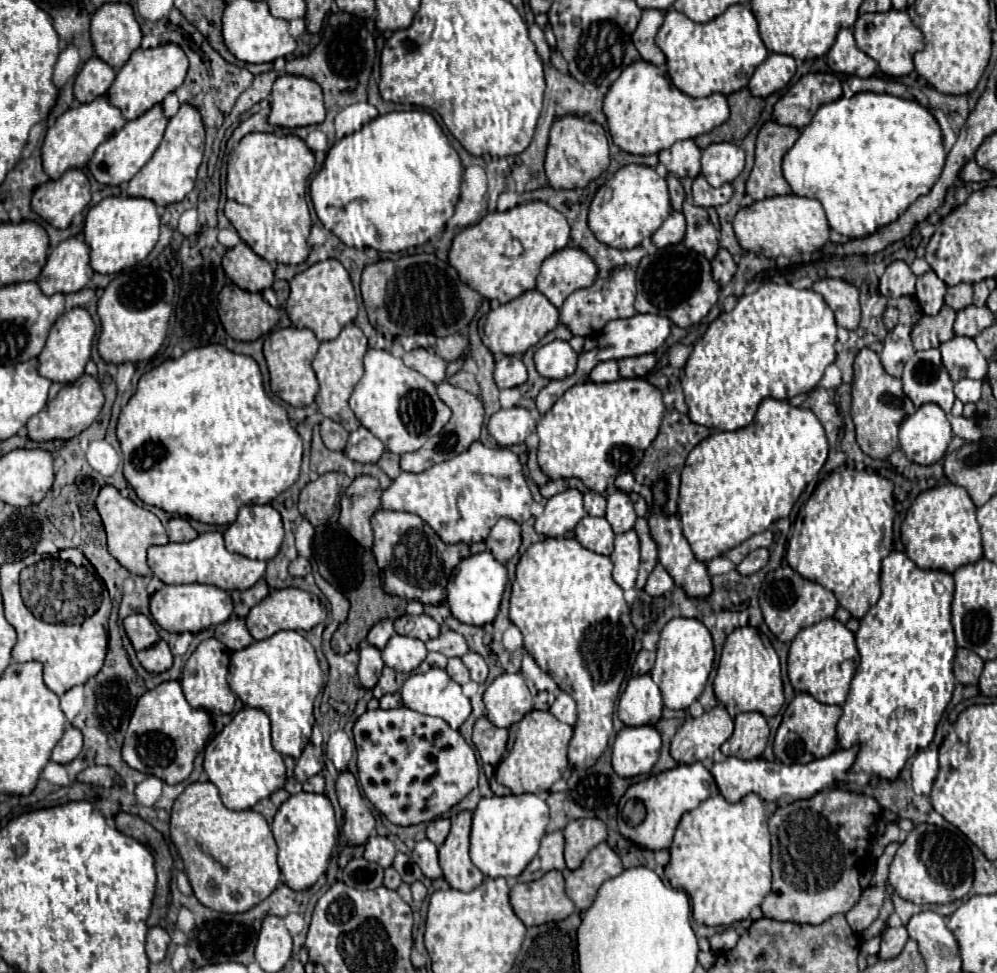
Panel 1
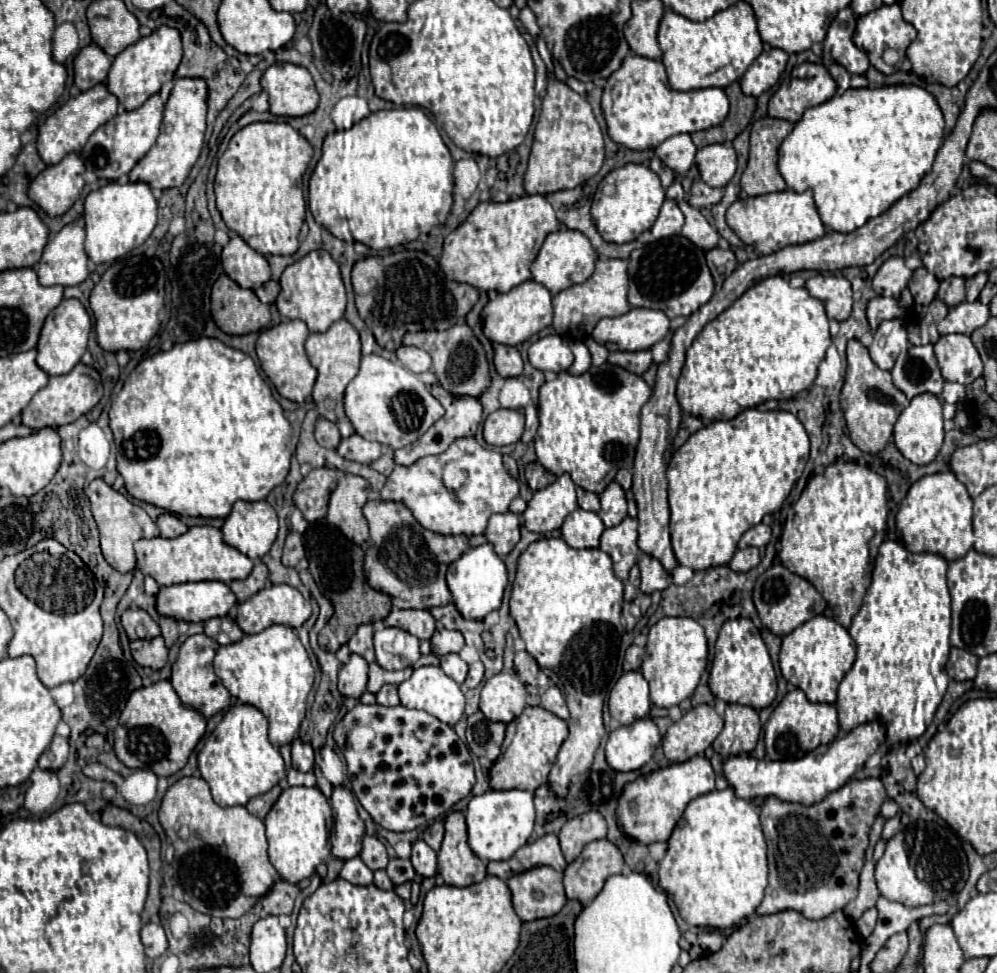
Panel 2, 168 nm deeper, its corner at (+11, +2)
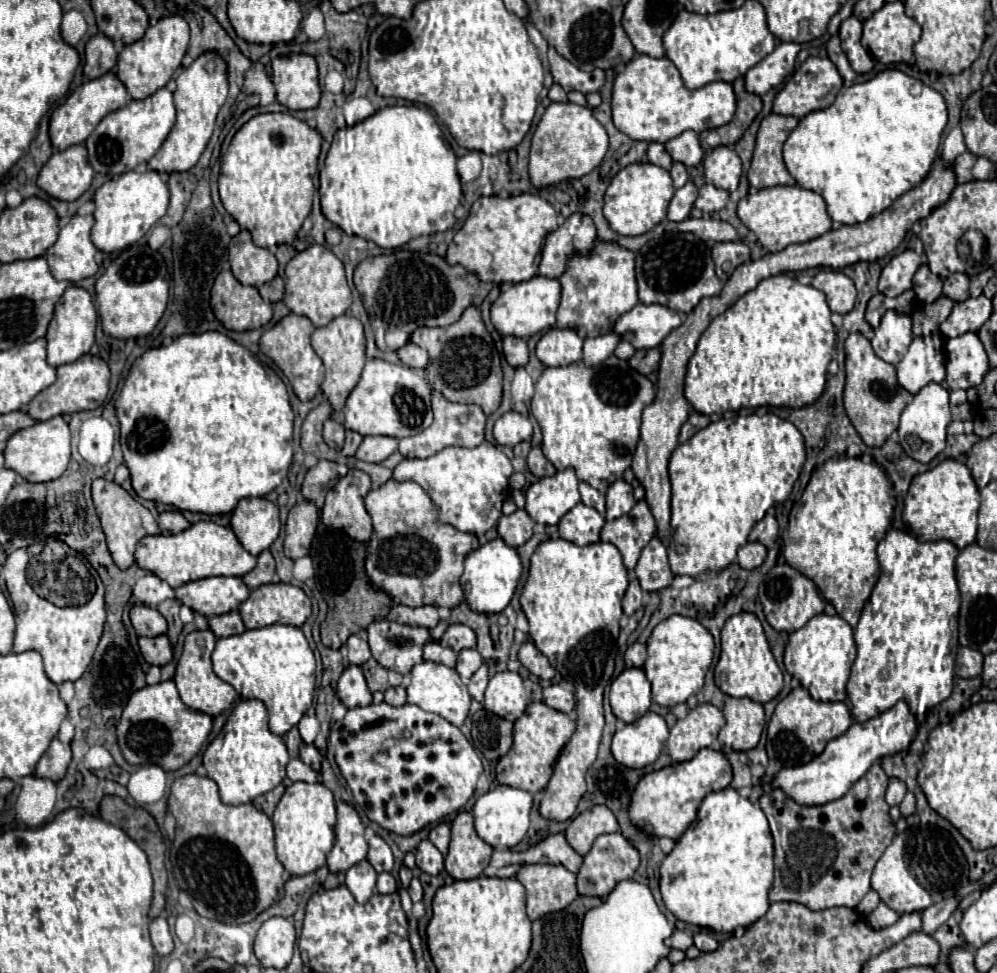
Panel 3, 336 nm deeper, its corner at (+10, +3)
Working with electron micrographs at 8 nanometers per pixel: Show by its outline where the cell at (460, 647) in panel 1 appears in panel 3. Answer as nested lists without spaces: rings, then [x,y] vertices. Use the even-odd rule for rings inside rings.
[[[451,624],[445,634],[441,636],[439,644],[441,646],[449,646],[455,652],[463,650],[463,648],[475,648],[475,632],[471,628],[467,628],[465,624]]]

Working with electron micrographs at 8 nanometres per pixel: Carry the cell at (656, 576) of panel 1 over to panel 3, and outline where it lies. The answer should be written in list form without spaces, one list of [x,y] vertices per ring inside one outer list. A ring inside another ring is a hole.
[[[653,538],[641,552],[641,558],[635,566],[635,574],[645,592],[663,590],[671,584],[673,572],[667,562],[667,548],[659,538]]]

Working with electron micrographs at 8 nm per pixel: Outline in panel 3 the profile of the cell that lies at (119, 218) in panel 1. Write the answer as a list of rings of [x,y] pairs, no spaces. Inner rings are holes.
[[[131,170],[117,178],[107,180],[101,188],[95,190],[95,226],[91,228],[91,242],[101,252],[119,252],[127,246],[141,240],[149,228],[157,224],[157,220],[167,212],[169,192],[167,182],[159,172],[153,170]]]

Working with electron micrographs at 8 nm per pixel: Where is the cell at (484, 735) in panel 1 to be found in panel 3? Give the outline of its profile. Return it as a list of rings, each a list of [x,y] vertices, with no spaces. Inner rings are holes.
[[[487,710],[475,712],[471,720],[471,738],[475,750],[479,750],[487,760],[497,760],[507,754],[513,744],[513,722],[503,720]]]

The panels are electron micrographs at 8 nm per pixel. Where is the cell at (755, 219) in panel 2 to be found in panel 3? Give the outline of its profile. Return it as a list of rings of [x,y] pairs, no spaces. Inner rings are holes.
[[[773,186],[757,190],[739,200],[737,216],[757,236],[767,252],[779,252],[789,244],[809,242],[831,230],[831,218],[825,210],[825,200],[811,190],[799,186]]]

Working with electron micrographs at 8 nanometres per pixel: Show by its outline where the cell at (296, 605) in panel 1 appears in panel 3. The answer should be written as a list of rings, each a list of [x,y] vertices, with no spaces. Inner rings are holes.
[[[265,584],[263,588],[251,590],[249,598],[239,606],[239,614],[243,618],[245,628],[263,628],[269,624],[289,624],[289,626],[303,626],[303,622],[311,616],[311,600],[307,594],[293,584]]]

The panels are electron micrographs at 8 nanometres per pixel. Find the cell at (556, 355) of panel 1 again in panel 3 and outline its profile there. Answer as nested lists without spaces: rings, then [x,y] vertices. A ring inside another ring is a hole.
[[[551,328],[537,342],[535,354],[543,366],[569,366],[581,360],[583,340],[571,330]]]

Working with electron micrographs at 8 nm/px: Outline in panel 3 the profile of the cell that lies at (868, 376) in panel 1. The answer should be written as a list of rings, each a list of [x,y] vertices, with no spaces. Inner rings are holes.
[[[849,334],[845,340],[845,368],[847,368],[847,384],[845,384],[845,412],[863,438],[863,442],[871,448],[883,446],[885,440],[897,430],[899,416],[903,408],[913,400],[913,396],[899,386],[895,378],[895,366],[875,356],[871,342],[863,334]]]

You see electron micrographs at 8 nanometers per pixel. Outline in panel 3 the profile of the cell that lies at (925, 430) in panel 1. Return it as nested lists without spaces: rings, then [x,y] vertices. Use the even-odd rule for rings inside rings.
[[[927,384],[915,394],[913,402],[905,406],[901,414],[901,424],[899,424],[899,444],[917,462],[929,464],[939,452],[945,448],[945,434],[947,434],[947,424],[951,422],[949,414],[949,392],[941,384]]]

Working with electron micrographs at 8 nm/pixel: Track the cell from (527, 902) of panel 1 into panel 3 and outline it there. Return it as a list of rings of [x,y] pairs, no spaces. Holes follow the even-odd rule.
[[[529,864],[515,876],[527,890],[527,914],[537,920],[545,914],[567,908],[579,894],[575,888],[575,874],[563,866]]]

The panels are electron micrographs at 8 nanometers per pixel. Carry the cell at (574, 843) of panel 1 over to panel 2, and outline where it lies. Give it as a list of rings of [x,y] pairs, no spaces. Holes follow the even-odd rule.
[[[588,811],[584,815],[570,819],[558,833],[560,847],[566,861],[568,863],[574,861],[582,853],[584,845],[606,837],[606,833],[608,833],[606,819],[598,811]]]

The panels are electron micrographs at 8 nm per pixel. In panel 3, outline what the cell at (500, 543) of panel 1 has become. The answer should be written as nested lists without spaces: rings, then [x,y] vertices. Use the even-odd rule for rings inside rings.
[[[517,510],[509,516],[499,518],[497,532],[499,532],[499,538],[503,538],[507,546],[517,548],[517,546],[521,546],[523,542],[527,542],[531,538],[533,526],[535,526],[535,522],[527,516],[527,512]]]

